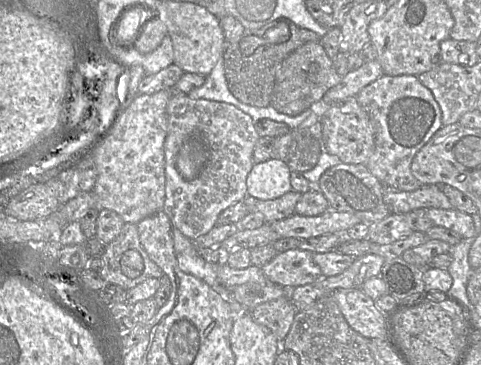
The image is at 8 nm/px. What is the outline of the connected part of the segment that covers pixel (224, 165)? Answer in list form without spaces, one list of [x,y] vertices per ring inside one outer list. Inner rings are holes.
[[[174,92],[167,105],[167,134],[164,142],[165,203],[163,211],[174,228],[190,240],[208,233],[219,215],[248,195],[247,176],[254,161],[253,151],[259,135],[253,119],[232,104],[206,99],[191,99]],[[189,140],[200,140],[208,149],[208,160],[200,174],[193,180],[185,180],[176,168],[176,160],[182,146]]]

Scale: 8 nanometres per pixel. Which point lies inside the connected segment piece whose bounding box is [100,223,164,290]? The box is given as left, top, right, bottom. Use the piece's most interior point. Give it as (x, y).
(125, 263)

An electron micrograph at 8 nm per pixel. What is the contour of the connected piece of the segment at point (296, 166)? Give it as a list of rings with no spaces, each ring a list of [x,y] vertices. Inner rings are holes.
[[[321,121],[310,128],[296,128],[287,135],[275,137],[271,158],[286,163],[292,172],[307,172],[315,167],[325,151],[321,137]]]

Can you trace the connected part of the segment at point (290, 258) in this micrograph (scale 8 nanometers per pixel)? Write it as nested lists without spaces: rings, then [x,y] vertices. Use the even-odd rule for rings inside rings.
[[[299,248],[288,250],[277,253],[261,269],[272,283],[284,289],[293,289],[315,283],[323,277],[313,255],[314,253]]]

